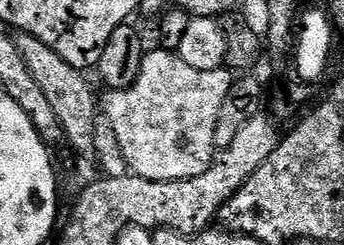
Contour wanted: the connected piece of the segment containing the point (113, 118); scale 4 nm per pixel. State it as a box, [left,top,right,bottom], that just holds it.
[102,51,232,180]

